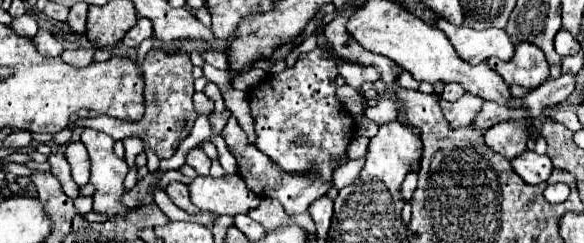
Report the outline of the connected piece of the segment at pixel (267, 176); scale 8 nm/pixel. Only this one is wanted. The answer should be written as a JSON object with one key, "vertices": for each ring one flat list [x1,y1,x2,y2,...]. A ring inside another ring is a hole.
{"vertices":[[230,117,224,131,222,131,222,137,226,139,226,145,230,149,230,153,236,157,238,161,238,173,240,177,244,179,246,187,252,189,258,197,268,197,268,199,278,199,284,207,284,211,288,215,298,215,298,213,304,213,310,203,314,203,316,199,320,199,332,185,322,185,322,183,312,183,312,179,300,179,300,175,284,175,262,151,258,151,254,145,248,143,246,139,246,133,242,131,242,127,238,125,236,117]]}

